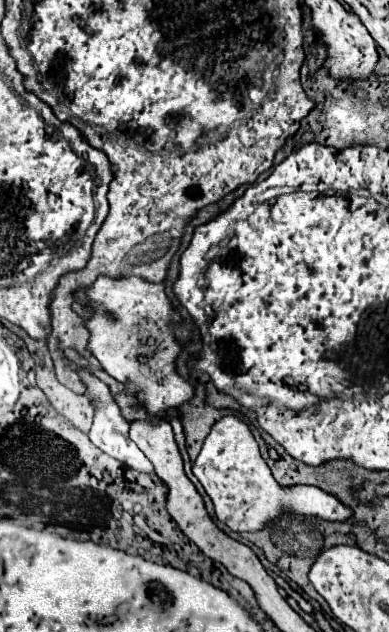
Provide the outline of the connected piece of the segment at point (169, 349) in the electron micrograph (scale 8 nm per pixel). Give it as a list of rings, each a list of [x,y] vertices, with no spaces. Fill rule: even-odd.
[[[98,277],[98,281],[86,289],[86,307],[94,309],[94,313],[86,317],[86,327],[90,329],[88,349],[100,361],[102,369],[116,381],[134,379],[134,383],[140,387],[142,401],[152,413],[166,411],[168,407],[178,407],[194,393],[192,385],[186,379],[178,377],[174,371],[174,359],[180,351],[180,345],[170,337],[168,319],[176,319],[176,315],[172,313],[172,309],[168,309],[168,301],[164,301],[162,291],[164,285],[154,285],[134,277],[120,281],[112,277]],[[134,291],[148,291],[144,293],[144,305],[140,303],[138,307],[138,317],[134,313]],[[152,301],[160,301],[158,309]],[[106,313],[116,317],[116,321],[110,321]]]

